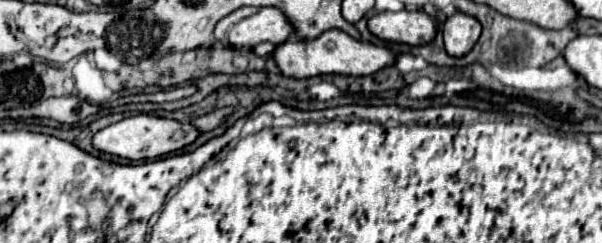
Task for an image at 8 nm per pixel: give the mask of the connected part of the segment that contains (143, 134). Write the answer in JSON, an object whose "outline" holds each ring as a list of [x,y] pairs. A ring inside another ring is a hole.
{"outline":[[[146,113],[122,119],[118,123],[112,123],[92,137],[92,145],[96,151],[118,155],[124,159],[140,161],[140,159],[154,159],[154,157],[164,157],[168,153],[174,153],[178,149],[188,147],[194,139],[198,137],[198,131],[192,127],[192,123],[180,123],[164,117],[152,117]]]}

